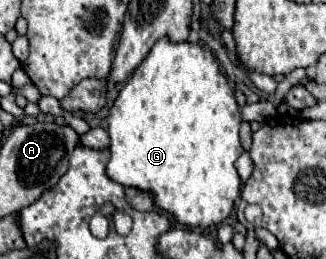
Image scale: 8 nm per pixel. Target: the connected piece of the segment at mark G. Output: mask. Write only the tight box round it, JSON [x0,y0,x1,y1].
[106,39,244,229]

